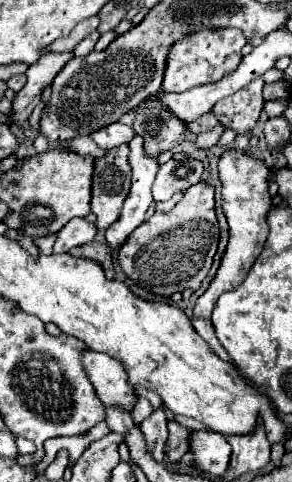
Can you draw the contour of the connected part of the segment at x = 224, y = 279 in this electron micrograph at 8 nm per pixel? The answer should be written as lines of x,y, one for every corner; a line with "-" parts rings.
228,149
222,153
218,161
218,175
222,181
222,211
230,225
230,241
228,241
228,247
226,247
226,253
222,257
216,277
212,279
206,293
194,305
194,317
204,317
204,319
210,319
216,299
224,291
230,291
236,283
240,283
240,279
244,279
244,275
250,271
256,257
262,253
262,247
268,235
266,215
272,207
270,193
268,193
270,169
266,167
264,161
250,157
246,151

